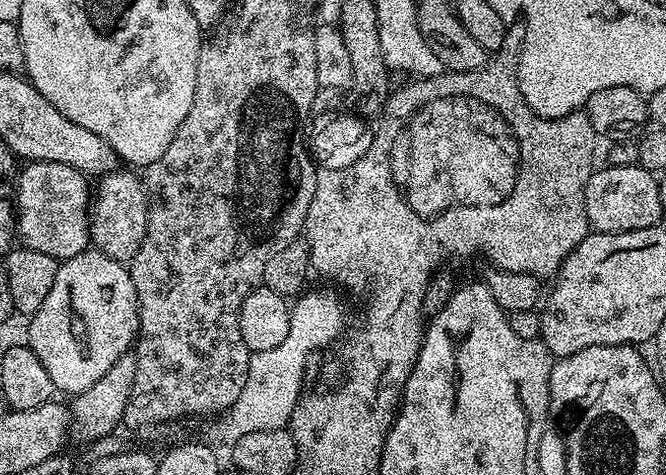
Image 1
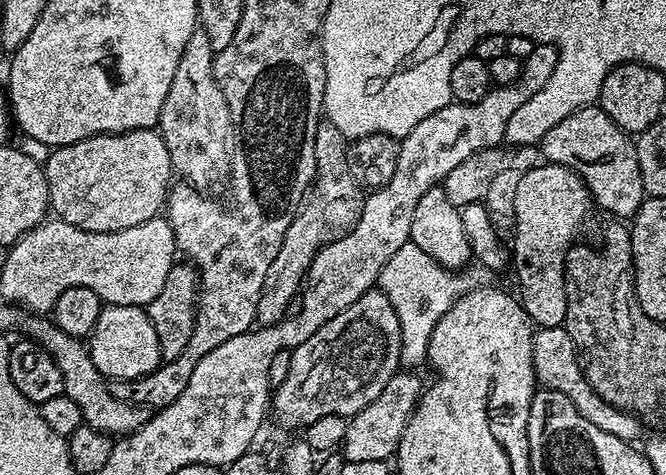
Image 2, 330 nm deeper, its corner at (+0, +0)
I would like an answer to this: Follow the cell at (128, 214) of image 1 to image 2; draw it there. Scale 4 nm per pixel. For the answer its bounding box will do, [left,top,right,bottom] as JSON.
[43,128,174,232]

